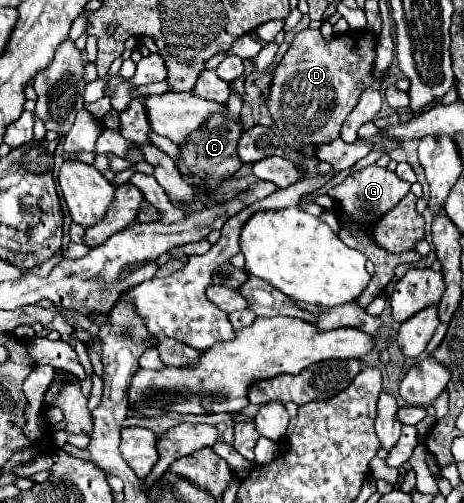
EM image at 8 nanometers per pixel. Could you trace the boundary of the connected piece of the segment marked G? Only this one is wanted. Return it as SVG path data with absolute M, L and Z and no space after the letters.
M369 165L361 171L355 171L351 175L347 175L339 185L333 185L327 189L327 195L335 201L335 207L339 207L341 217L339 217L339 239L343 243L347 243L351 249L359 249L373 265L375 265L375 275L371 277L367 289L363 291L363 297L357 297L355 303L359 307L367 307L377 295L381 295L387 287L387 283L393 279L393 271L397 265L401 263L417 263L421 259L421 255L417 251L409 251L409 253L387 253L383 251L383 247L375 245L375 239L371 237L371 229L375 225L375 221L379 221L379 217L383 217L383 213L391 211L407 193L409 187L405 181L401 181L395 173L381 169L377 165Z

